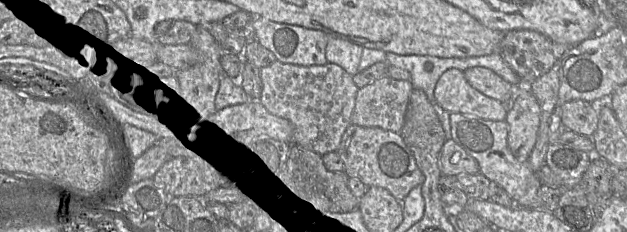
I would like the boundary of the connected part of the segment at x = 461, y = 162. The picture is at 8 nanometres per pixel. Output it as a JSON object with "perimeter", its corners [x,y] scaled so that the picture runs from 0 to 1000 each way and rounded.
{"perimeter":[[[713,599],[700,672],[700,728],[705,754],[726,763],[732,750],[761,750],[764,716],[756,681],[745,664],[721,599]]]}

